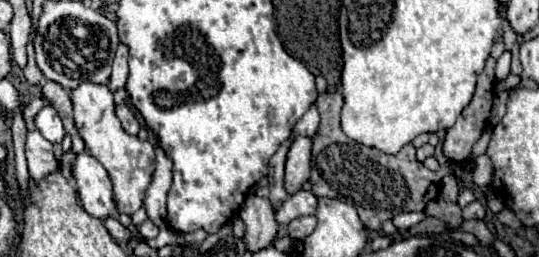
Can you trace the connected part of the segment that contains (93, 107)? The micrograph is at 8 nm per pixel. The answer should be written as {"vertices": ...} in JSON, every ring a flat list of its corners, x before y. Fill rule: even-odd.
{"vertices":[[84,83,72,91,72,101,74,101,76,129,82,135,88,153,104,165,104,169,108,171,108,175,114,183,114,197,116,197,118,213,126,213,126,215,136,213,142,207,144,193,146,193,146,189,152,181,152,173,156,169,154,145,150,141,140,141,138,137,128,135,122,129,122,125,114,113,112,91,106,85]]}

